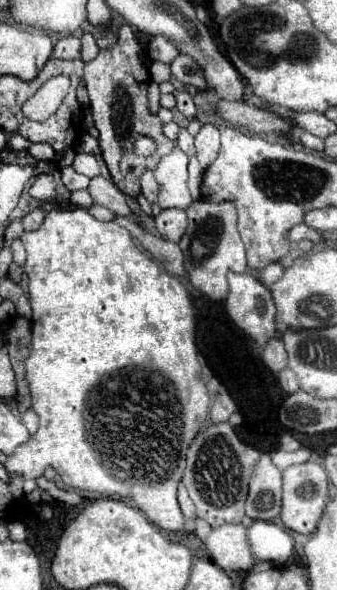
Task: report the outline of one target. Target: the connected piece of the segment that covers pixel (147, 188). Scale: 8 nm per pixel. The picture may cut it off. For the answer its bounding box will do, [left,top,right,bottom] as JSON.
[141,171,157,203]

